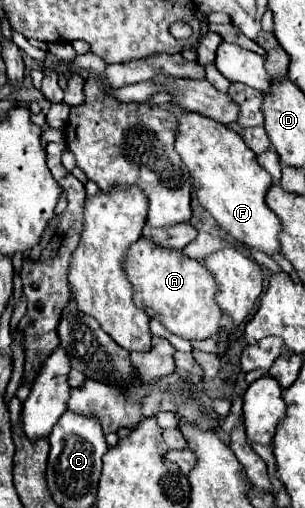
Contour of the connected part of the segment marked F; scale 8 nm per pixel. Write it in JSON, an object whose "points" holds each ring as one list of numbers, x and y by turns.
{"points":[[181,113,177,117,175,149,189,169,199,203,235,241,261,249,267,255,279,251,279,217,265,205,265,195,273,183,271,175,259,167,255,153,235,129,199,113]]}

